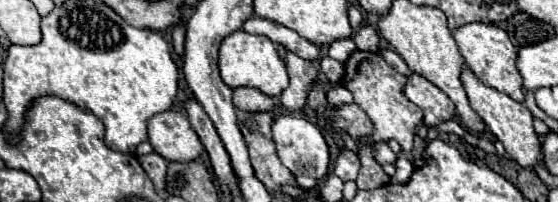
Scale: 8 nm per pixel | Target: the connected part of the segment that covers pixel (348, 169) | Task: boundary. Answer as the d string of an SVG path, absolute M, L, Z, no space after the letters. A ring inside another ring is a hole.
M341 150L339 158L337 158L337 164L335 164L335 170L333 170L343 182L347 180L355 180L357 178L357 172L359 172L359 158L349 152L349 150Z

